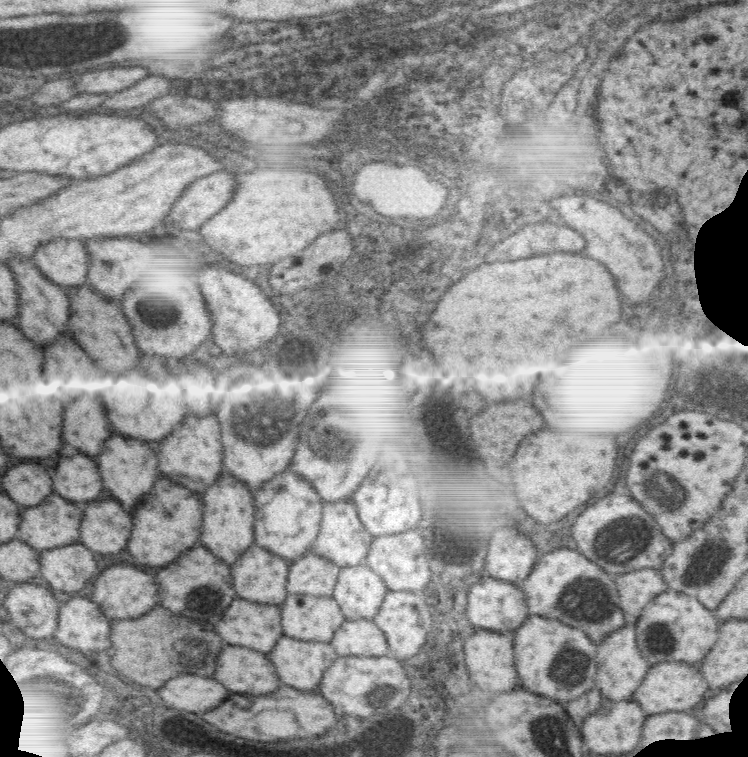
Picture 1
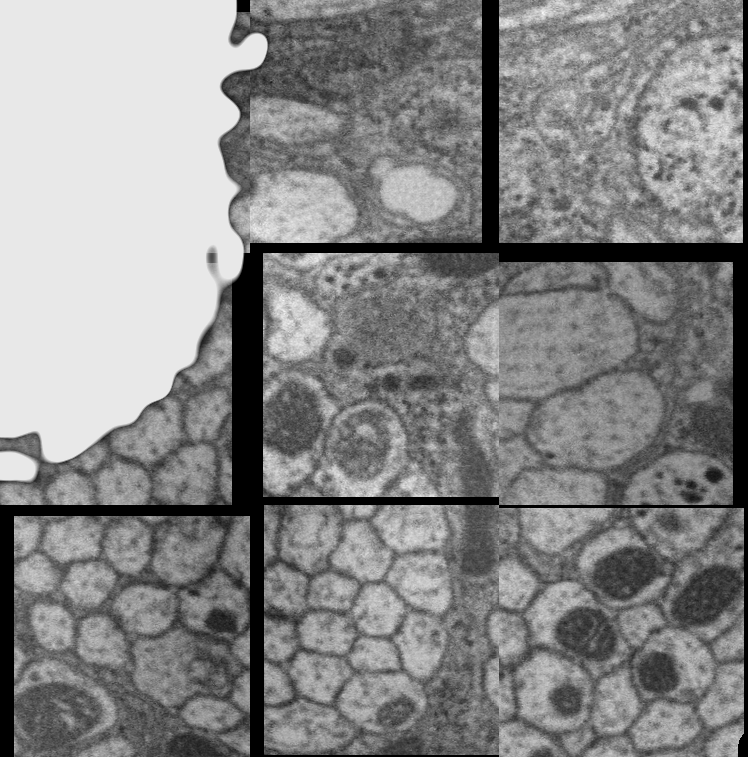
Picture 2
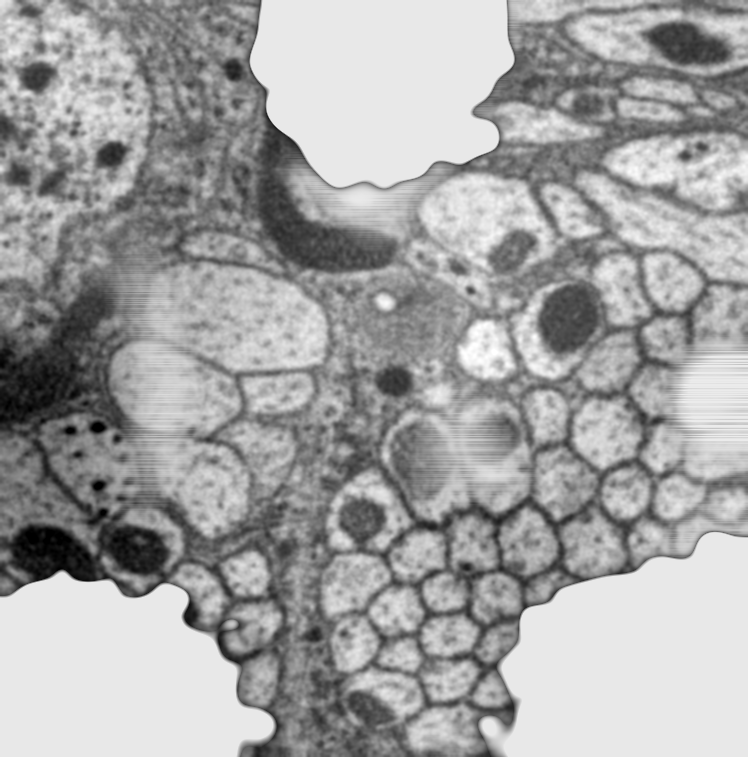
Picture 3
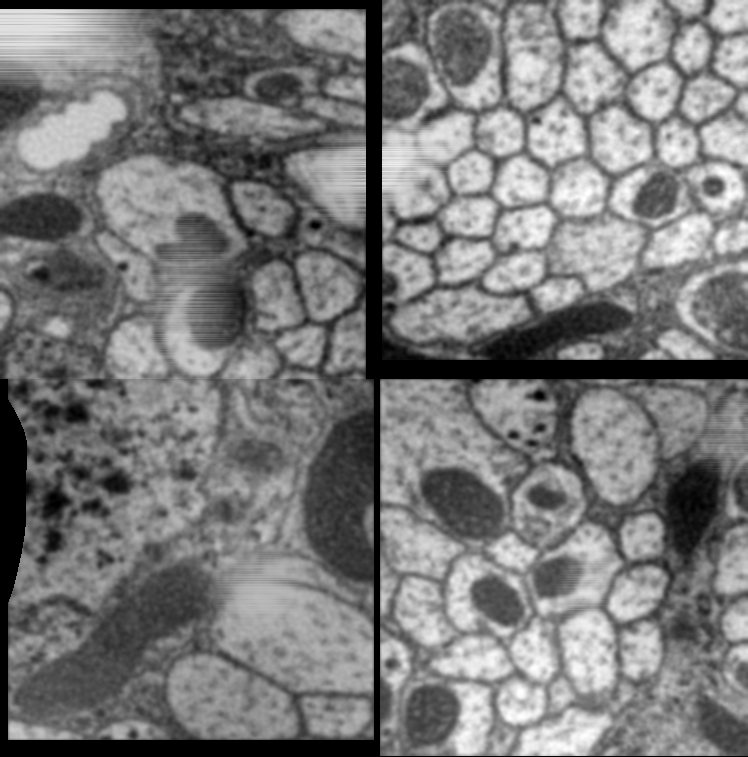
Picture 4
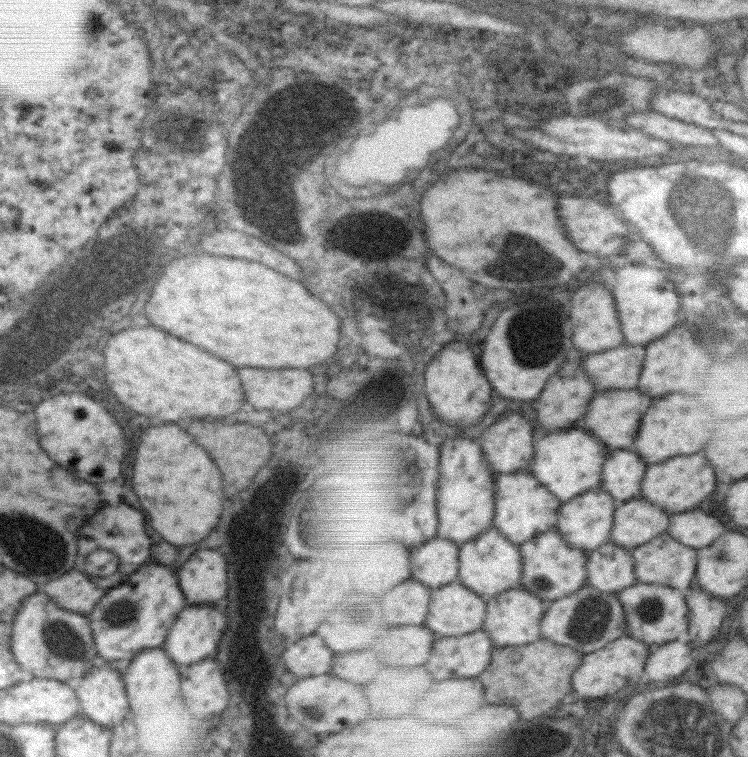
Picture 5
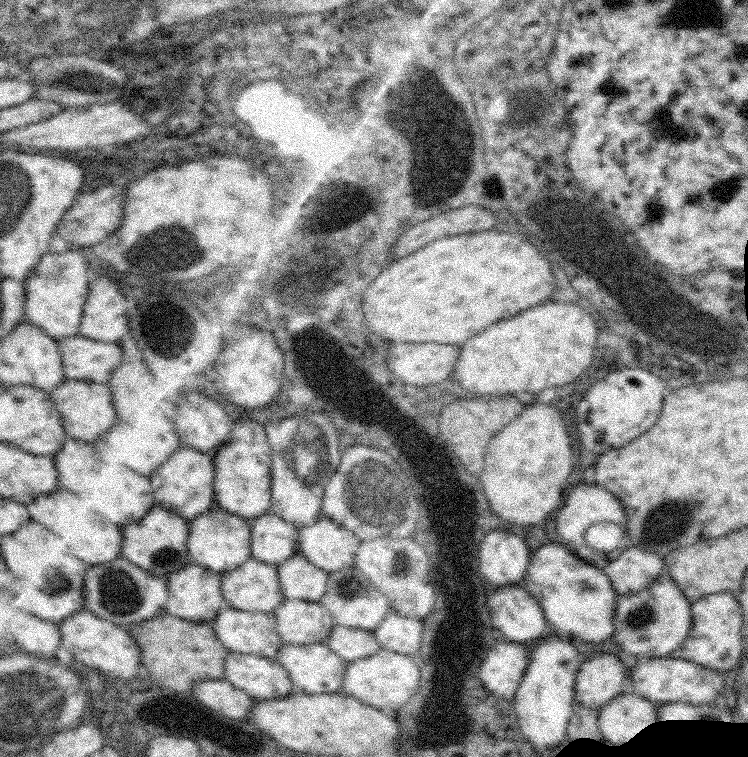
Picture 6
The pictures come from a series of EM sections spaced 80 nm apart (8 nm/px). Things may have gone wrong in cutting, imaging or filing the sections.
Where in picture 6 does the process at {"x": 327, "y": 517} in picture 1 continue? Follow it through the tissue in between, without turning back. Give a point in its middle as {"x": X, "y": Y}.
{"x": 333, "y": 549}

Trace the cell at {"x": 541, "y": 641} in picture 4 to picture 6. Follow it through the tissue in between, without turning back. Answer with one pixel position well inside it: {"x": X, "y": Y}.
{"x": 601, "y": 679}

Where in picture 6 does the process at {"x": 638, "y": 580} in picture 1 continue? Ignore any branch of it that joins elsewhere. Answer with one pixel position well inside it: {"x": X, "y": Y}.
{"x": 637, "y": 569}

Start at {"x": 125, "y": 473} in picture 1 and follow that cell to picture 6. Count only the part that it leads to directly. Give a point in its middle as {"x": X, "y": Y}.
{"x": 122, "y": 495}

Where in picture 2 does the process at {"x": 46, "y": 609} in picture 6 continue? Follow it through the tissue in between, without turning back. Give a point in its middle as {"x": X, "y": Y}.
{"x": 86, "y": 584}

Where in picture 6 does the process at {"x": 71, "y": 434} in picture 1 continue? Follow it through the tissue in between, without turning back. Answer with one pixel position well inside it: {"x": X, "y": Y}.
{"x": 77, "y": 465}

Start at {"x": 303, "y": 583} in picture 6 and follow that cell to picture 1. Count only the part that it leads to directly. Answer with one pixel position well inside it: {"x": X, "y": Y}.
{"x": 312, "y": 576}

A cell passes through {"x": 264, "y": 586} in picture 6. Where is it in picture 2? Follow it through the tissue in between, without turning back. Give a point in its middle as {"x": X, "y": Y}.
{"x": 282, "y": 591}

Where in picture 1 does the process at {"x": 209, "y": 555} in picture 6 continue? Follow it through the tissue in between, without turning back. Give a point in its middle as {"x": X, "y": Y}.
{"x": 228, "y": 524}

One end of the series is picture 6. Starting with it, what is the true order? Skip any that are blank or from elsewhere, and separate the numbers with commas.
6, 5, 4, 3, 2, 1

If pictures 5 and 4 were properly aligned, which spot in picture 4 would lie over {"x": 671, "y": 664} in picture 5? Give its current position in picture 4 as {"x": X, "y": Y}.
{"x": 734, "y": 245}

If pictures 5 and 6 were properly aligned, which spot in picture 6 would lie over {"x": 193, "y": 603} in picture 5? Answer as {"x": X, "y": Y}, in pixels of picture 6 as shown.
{"x": 512, "y": 576}

